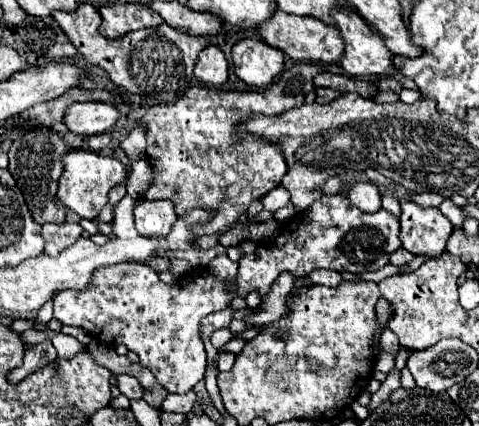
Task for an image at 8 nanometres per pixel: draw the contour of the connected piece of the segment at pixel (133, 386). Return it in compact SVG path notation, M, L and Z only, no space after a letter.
M117 375L117 387L129 399L141 399L143 397L143 389L141 389L139 381L131 375Z

